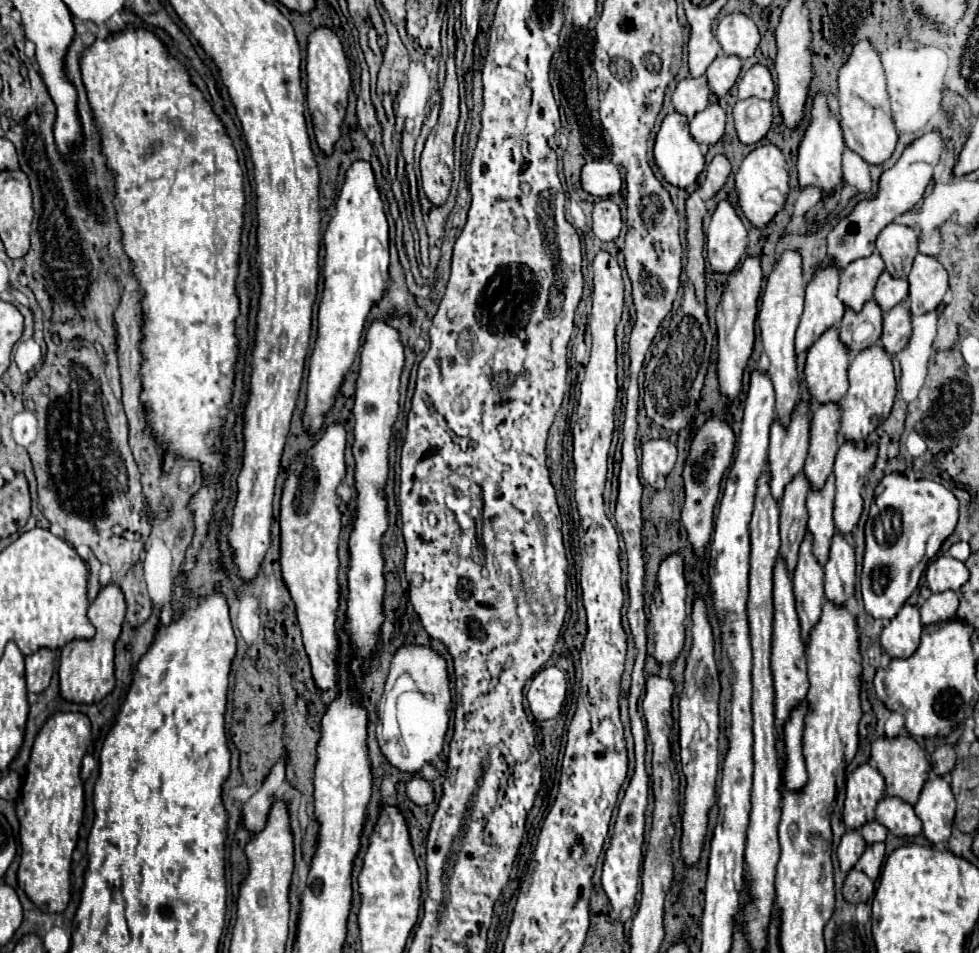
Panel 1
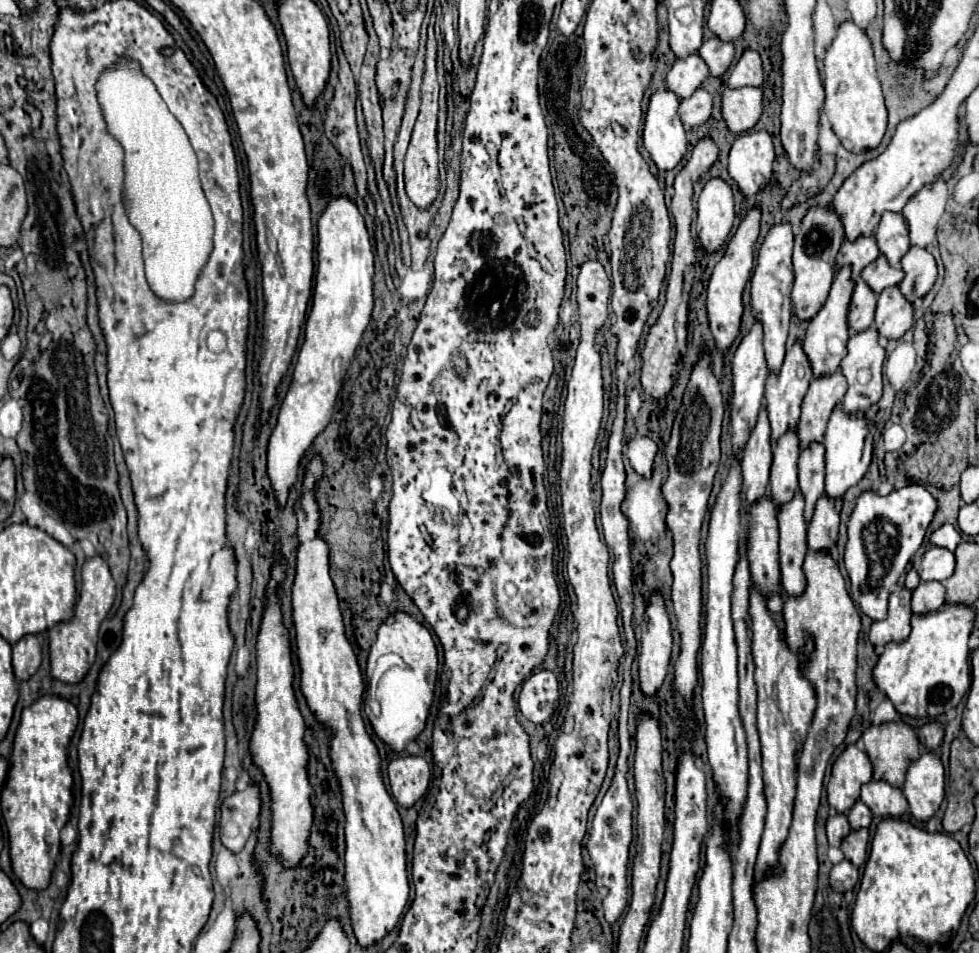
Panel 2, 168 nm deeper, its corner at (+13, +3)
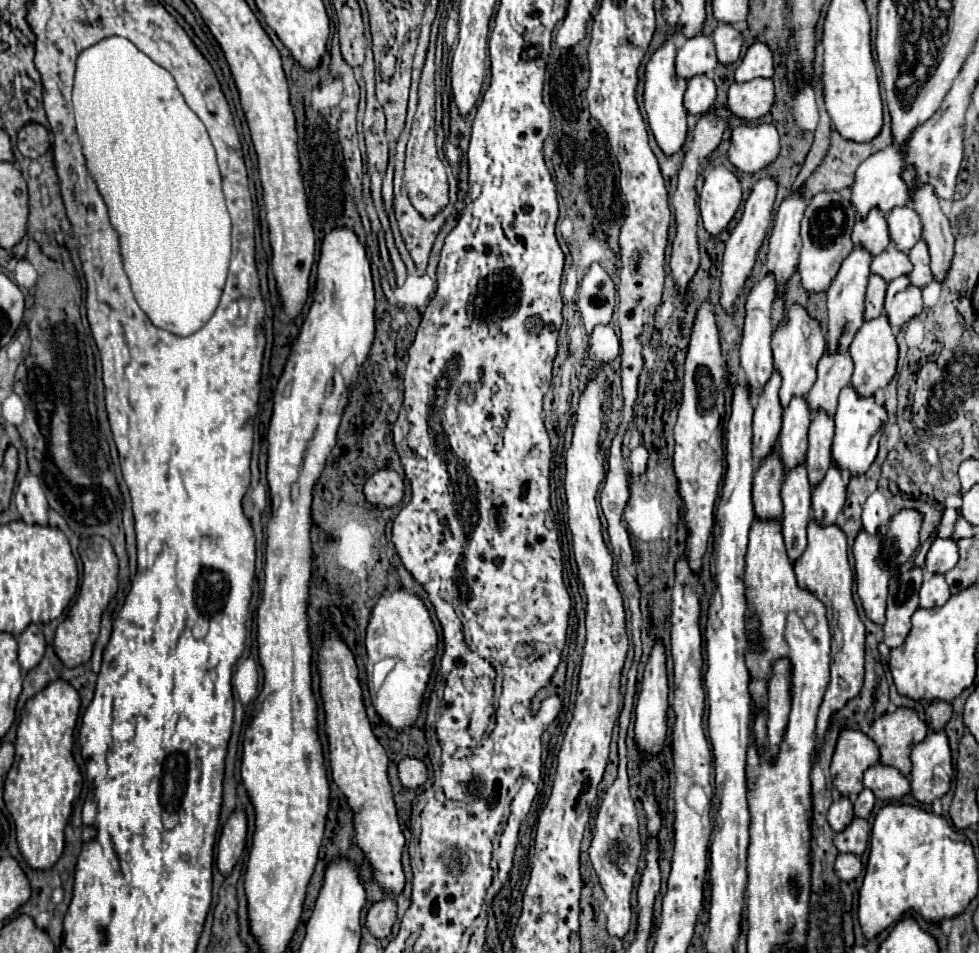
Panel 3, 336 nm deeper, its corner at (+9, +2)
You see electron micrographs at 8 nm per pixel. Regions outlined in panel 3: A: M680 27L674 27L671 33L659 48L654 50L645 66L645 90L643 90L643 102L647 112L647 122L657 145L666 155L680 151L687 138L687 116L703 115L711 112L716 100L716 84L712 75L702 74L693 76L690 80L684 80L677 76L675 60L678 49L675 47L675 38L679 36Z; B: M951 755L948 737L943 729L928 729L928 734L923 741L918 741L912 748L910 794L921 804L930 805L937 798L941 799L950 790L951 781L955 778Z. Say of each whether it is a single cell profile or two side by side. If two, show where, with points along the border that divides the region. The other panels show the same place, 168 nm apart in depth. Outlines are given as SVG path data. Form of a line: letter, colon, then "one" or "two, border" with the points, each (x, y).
A: two, border (686, 80), (683, 104), (687, 113)
B: one

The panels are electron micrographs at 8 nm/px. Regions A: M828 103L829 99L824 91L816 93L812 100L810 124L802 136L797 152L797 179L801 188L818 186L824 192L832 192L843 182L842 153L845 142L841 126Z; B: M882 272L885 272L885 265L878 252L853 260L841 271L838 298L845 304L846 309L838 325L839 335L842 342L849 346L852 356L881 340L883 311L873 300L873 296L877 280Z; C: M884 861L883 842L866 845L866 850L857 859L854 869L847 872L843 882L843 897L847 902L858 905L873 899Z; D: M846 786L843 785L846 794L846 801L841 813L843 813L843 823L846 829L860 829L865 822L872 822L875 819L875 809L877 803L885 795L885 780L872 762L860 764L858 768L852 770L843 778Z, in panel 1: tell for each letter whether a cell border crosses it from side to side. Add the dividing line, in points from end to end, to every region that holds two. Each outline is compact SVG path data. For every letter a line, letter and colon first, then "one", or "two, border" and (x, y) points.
A: one
B: two, border (872, 299), (870, 298), (859, 310), (854, 310), (848, 306), (846, 308)
C: two, border (854, 869), (863, 871), (876, 882)
D: one

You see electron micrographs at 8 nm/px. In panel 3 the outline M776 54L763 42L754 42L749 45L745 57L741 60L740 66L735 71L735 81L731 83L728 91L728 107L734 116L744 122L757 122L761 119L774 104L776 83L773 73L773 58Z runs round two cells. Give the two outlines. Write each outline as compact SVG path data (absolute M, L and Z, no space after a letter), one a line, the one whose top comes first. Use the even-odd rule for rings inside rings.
M754 42L749 45L745 57L735 71L735 81L749 82L754 78L775 78L773 73L773 58L776 54L763 42Z
M754 78L749 82L733 81L728 91L728 107L744 122L757 122L774 104L775 78Z

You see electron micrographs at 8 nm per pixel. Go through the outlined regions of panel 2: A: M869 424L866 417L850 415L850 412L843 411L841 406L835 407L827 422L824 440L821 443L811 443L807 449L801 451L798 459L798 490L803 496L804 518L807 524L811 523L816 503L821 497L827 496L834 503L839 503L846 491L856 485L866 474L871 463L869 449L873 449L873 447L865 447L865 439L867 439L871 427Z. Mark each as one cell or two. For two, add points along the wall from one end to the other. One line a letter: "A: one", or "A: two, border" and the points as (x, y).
A: two, border (822, 442), (825, 462), (824, 495)

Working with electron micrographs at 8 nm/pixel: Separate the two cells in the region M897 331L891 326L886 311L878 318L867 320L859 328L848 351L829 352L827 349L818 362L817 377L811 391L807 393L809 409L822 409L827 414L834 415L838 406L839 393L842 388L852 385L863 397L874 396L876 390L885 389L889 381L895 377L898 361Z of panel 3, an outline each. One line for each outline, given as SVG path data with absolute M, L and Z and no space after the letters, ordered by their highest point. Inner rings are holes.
M886 311L878 318L867 320L859 328L849 345L849 355L854 362L854 371L850 385L863 397L874 396L876 390L885 389L889 381L895 377L898 361L897 331L891 326Z
M826 349L816 371L816 381L806 396L809 409L822 409L827 414L834 415L839 393L851 383L854 362L848 351L829 352Z

